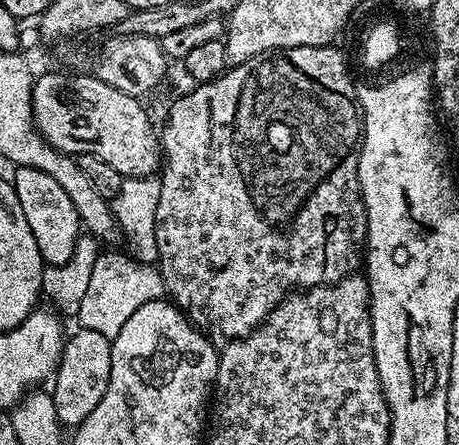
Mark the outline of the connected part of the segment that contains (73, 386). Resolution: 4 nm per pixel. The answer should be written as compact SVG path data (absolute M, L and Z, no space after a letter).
M82 328L75 330L73 335L70 333L65 339L65 346L61 350L61 359L51 379L51 393L55 400L55 412L62 427L65 428L81 426L83 420L87 420L87 416L91 416L91 412L95 412L95 404L99 404L99 400L103 400L103 392L107 392L107 384L111 380L111 348L113 344L110 338L103 336L100 332Z

